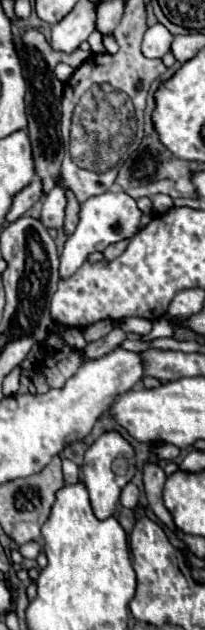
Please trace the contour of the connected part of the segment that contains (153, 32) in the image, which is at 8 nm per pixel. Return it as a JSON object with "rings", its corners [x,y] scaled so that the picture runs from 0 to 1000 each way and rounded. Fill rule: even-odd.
{"rings":[[[761,37],[741,43],[712,46],[702,52],[702,65],[693,65],[693,84],[712,90],[790,90],[829,81],[829,68],[839,68],[839,52],[790,40]]]}

